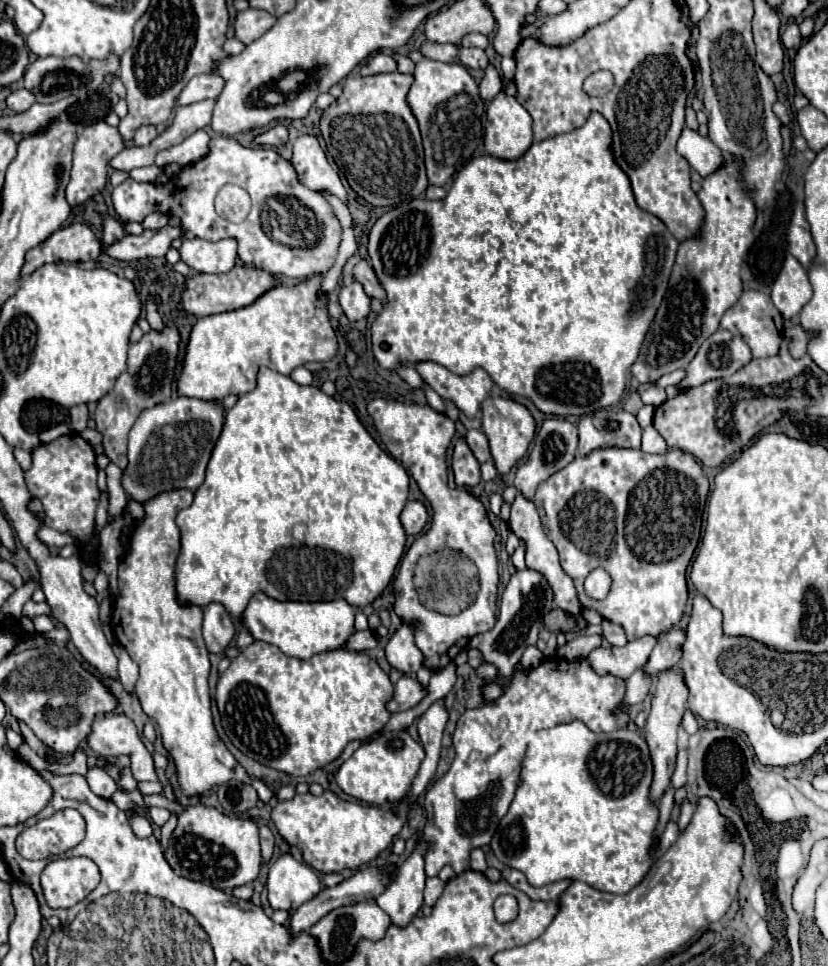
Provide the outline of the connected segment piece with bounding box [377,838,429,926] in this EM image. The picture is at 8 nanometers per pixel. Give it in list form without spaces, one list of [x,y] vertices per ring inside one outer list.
[[[419,838],[413,852],[399,866],[397,880],[377,896],[377,904],[391,916],[393,924],[405,926],[417,914],[423,904],[425,888],[425,854],[429,852],[429,842]]]

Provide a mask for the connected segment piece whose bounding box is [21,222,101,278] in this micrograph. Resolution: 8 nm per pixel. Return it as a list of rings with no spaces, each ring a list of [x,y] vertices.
[[[73,222],[67,228],[53,232],[41,246],[35,246],[25,256],[21,278],[27,278],[39,266],[49,262],[93,262],[101,254],[101,244],[87,224]]]

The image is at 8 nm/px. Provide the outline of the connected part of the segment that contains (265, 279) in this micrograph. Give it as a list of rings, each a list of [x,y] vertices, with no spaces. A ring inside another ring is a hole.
[[[235,266],[227,274],[197,274],[187,280],[187,288],[183,294],[183,310],[195,316],[211,316],[219,312],[237,310],[237,308],[249,306],[271,286],[275,286],[275,280],[271,274],[259,268],[247,268],[247,266],[241,266],[241,268]]]

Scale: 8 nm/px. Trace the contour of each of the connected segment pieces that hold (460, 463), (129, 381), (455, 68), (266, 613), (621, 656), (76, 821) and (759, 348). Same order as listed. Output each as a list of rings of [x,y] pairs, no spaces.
[[[459,438],[455,444],[451,469],[455,474],[457,486],[477,486],[481,480],[479,462],[477,458],[473,458],[473,452],[469,450],[465,438]]]
[[[163,326],[161,330],[151,328],[139,342],[133,342],[129,346],[129,358],[127,358],[129,370],[125,370],[125,374],[117,378],[111,394],[105,394],[97,404],[95,422],[97,430],[103,434],[105,454],[121,470],[125,470],[127,466],[127,434],[135,424],[135,420],[139,418],[139,414],[147,408],[171,400],[171,394],[177,386],[177,378],[181,372],[179,346],[181,336],[177,328],[171,326]]]
[[[417,50],[409,52],[409,58],[417,64],[417,68],[415,82],[407,94],[407,102],[421,128],[427,178],[433,186],[445,186],[453,178],[453,174],[471,160],[475,148],[481,142],[481,118],[485,112],[485,104],[479,98],[477,82],[461,64],[429,60]]]
[[[257,592],[241,614],[241,626],[255,638],[277,646],[283,654],[299,660],[309,660],[313,654],[341,648],[355,632],[355,612],[343,600],[331,602],[277,602],[267,594]]]
[[[647,634],[645,638],[627,642],[623,648],[617,646],[595,648],[587,658],[597,674],[613,674],[617,678],[627,680],[637,668],[641,668],[649,660],[649,654],[655,648],[655,644],[657,638]]]
[[[59,810],[17,836],[17,852],[27,860],[61,856],[85,838],[85,820],[77,810]]]
[[[745,290],[735,306],[731,306],[723,318],[721,328],[729,330],[731,334],[743,336],[743,340],[751,346],[753,358],[771,358],[779,354],[779,346],[783,342],[783,316],[773,306],[771,298],[757,290]]]

